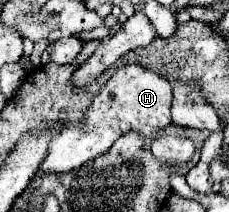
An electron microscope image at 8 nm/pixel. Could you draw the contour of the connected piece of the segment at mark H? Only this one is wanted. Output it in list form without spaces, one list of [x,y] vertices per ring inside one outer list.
[[[127,65],[119,67],[113,77],[105,83],[105,87],[95,95],[93,103],[85,111],[85,119],[77,125],[69,125],[61,131],[61,135],[49,145],[49,153],[45,161],[41,163],[37,175],[33,177],[31,185],[43,175],[43,173],[67,173],[77,167],[81,167],[85,161],[107,153],[113,141],[121,137],[127,131],[137,131],[145,137],[151,137],[153,133],[165,129],[171,123],[171,89],[169,83],[157,75],[155,71],[143,67],[143,65]]]

